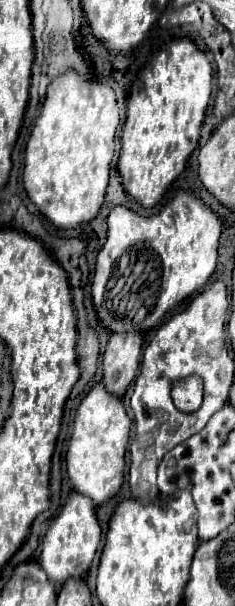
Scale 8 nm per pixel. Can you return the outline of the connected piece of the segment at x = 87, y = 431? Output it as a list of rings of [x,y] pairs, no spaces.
[[[96,382],[76,410],[74,428],[66,452],[68,476],[76,492],[90,496],[96,504],[102,504],[118,494],[126,466],[124,456],[130,440],[130,428],[132,422],[124,410],[122,398],[110,394],[102,382]]]

